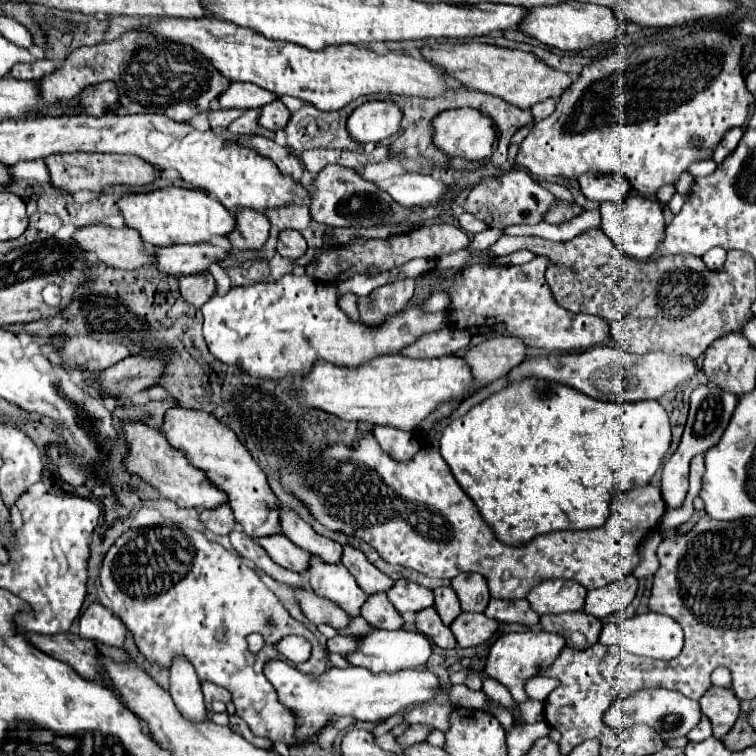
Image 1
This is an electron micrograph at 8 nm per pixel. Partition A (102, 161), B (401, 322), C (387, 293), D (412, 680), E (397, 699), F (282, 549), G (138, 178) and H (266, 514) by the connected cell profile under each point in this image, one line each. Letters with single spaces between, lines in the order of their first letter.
A G
B
C
D E
F
H

